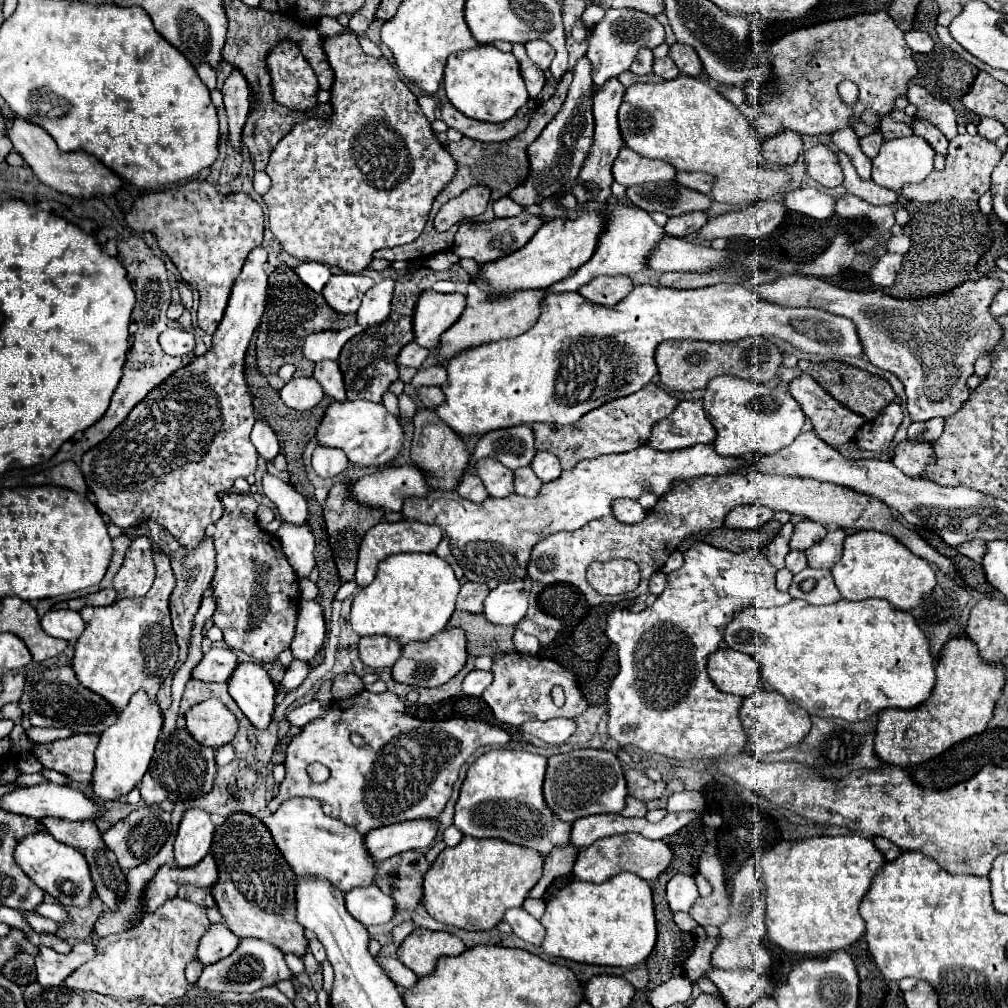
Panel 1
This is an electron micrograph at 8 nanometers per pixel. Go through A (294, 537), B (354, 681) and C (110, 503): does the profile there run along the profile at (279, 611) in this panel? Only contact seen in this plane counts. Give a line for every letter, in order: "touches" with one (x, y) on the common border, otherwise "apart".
A: touches (286, 557)
B: apart
C: touches (221, 515)

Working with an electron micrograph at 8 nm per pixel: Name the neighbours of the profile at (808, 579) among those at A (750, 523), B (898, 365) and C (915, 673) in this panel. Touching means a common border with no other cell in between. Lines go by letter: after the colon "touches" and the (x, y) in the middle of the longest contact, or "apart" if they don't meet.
A: apart
B: apart
C: touches (815, 604)

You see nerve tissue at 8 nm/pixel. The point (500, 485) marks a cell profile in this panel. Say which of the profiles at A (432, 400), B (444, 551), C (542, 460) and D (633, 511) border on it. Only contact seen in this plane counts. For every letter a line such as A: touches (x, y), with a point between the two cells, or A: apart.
A: apart
B: apart
C: apart
D: apart

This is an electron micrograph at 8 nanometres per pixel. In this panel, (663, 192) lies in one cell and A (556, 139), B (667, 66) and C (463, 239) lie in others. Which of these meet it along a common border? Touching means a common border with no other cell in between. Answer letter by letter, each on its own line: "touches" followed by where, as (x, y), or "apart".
A: apart
B: apart
C: apart

